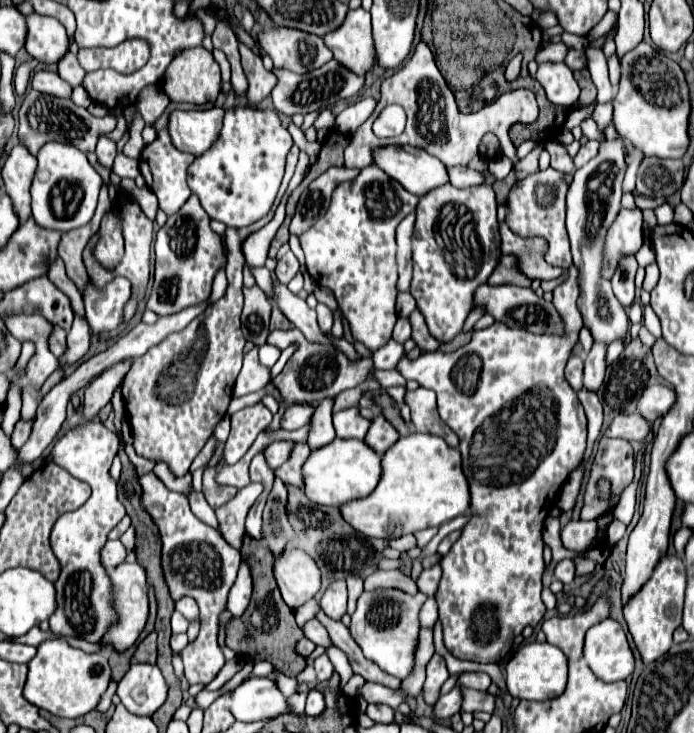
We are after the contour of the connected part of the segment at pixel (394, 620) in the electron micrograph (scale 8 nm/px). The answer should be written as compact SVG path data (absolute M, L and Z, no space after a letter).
M401 590L363 592L357 600L355 612L351 614L349 632L363 650L365 658L375 662L387 674L397 676L399 680L405 680L413 666L413 656L417 650L417 634L419 634L419 610L425 598L427 596L421 592L409 596Z

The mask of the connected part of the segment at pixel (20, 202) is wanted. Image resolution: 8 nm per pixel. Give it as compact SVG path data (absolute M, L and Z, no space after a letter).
M17 144L3 164L3 180L5 190L13 202L13 210L17 210L17 218L21 224L31 216L31 196L29 186L37 168L37 158L31 156L25 146Z

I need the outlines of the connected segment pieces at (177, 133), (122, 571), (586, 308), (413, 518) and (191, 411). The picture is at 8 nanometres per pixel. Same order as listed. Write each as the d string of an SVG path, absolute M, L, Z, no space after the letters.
M213 106L207 110L175 110L169 114L169 136L173 136L173 146L177 146L183 152L189 154L203 154L219 136L221 130L221 122L223 122L223 108L221 106Z
M123 562L121 566L115 566L113 570L107 572L111 582L113 582L113 590L117 590L117 610L121 610L121 622L117 622L117 626L109 626L109 630L105 632L105 638L101 640L103 644L109 644L115 652L125 652L127 648L131 648L145 622L147 622L147 580L145 580L145 570L143 566L135 564L127 564Z
M623 138L603 140L599 144L599 154L591 162L575 170L567 194L567 232L571 240L573 264L579 268L579 284L581 284L579 310L595 342L607 342L607 344L613 342L615 338L625 338L629 330L629 318L625 314L625 308L613 296L609 280L601 276L601 252L603 252L605 234L611 222L615 220L617 212L621 210L621 182L625 176L625 166L627 162L625 162Z
M421 432L403 436L381 456L381 482L377 484L373 494L353 502L345 502L345 506L341 506L339 510L345 522L349 522L359 534L365 534L367 538L391 540L429 526L441 526L443 522L449 522L469 510L469 484L461 470L461 454L455 448L449 448L445 440L437 436Z
M271 210L265 218L257 220L251 226L245 228L227 228L223 234L225 242L225 252L227 252L227 290L225 296L219 298L205 310L201 316L197 316L187 328L181 332L169 334L163 342L147 350L141 358L135 358L129 374L123 380L121 394L125 400L125 412L127 412L127 422L133 430L133 448L139 456L151 460L151 462L165 462L169 470L175 476L185 476L189 472L189 466L193 458L201 452L205 442L211 438L211 432L215 424L225 416L227 406L231 402L231 392L237 380L237 374L241 370L241 358L243 358L243 346L245 338L241 334L241 308L243 308L243 268L245 268L245 258L241 254L241 242L253 234L255 230L263 228L271 218L275 210Z

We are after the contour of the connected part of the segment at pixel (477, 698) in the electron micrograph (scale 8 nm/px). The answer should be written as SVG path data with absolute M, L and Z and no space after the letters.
M461 688L463 694L463 702L461 702L461 710L463 712L493 712L495 708L495 698L487 692L479 692L479 690L469 690L469 688Z

